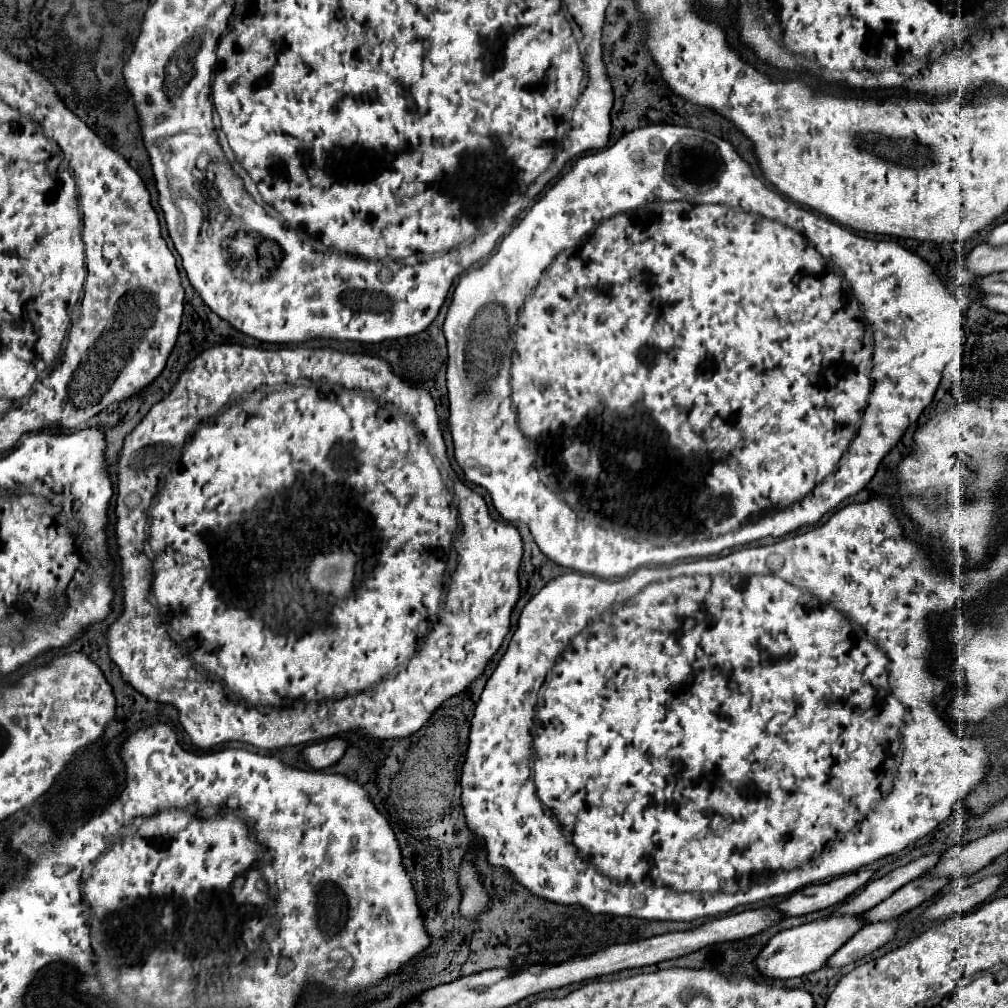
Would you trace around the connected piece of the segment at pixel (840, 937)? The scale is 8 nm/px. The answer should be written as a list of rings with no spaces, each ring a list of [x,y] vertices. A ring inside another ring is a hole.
[[[844,915],[844,917],[826,917],[800,927],[780,931],[758,953],[758,957],[754,959],[754,965],[758,973],[768,979],[790,979],[790,977],[808,975],[816,969],[822,969],[826,965],[826,959],[838,947],[842,947],[842,943],[846,943],[846,939],[850,939],[860,927],[862,927],[860,915],[858,917]]]

